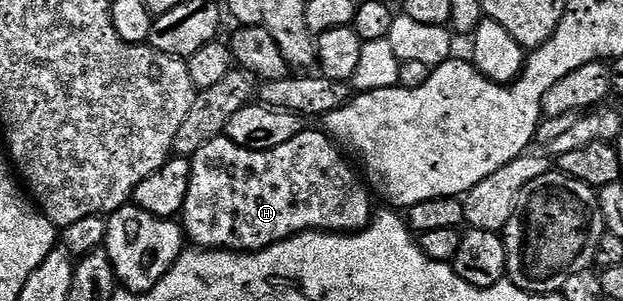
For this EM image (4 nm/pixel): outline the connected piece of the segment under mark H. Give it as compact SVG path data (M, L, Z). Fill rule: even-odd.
M322 131L298 133L289 143L269 151L237 147L224 135L205 143L190 163L189 195L185 195L181 224L186 240L201 249L260 253L299 233L357 233L373 220L372 190Z

